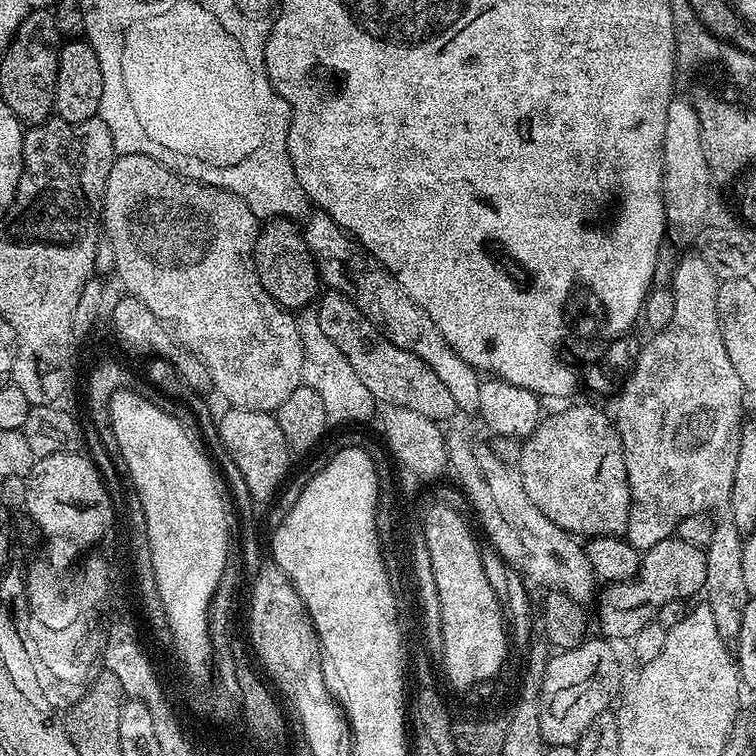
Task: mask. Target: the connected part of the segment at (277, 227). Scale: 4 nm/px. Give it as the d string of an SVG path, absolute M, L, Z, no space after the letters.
M288 218L263 221L262 227L256 233L252 261L256 263L256 273L270 298L279 302L281 308L303 310L317 299L322 281L301 229L292 224L295 223Z

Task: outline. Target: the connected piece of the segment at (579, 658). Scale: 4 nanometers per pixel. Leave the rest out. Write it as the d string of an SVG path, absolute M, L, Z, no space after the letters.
M585 639L576 648L565 648L548 657L540 687L540 721L545 745L575 745L586 726L609 711L621 695L620 660L612 649L615 647L607 639L592 639Z

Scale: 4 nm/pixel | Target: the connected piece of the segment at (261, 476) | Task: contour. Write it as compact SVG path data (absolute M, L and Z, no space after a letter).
M229 407L227 411L224 417L219 417L218 427L222 446L228 452L228 460L242 474L253 501L271 501L279 493L280 485L290 472L290 449L286 434L282 434L282 426L278 426L276 417L271 412L233 407Z

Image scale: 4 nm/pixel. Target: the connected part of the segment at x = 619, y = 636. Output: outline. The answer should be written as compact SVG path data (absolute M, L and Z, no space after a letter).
M669 538L650 548L639 557L636 576L621 584L609 584L595 601L594 624L600 627L599 635L609 641L631 641L642 626L653 623L656 611L666 602L691 601L692 595L703 593L708 577L707 551L679 538Z

